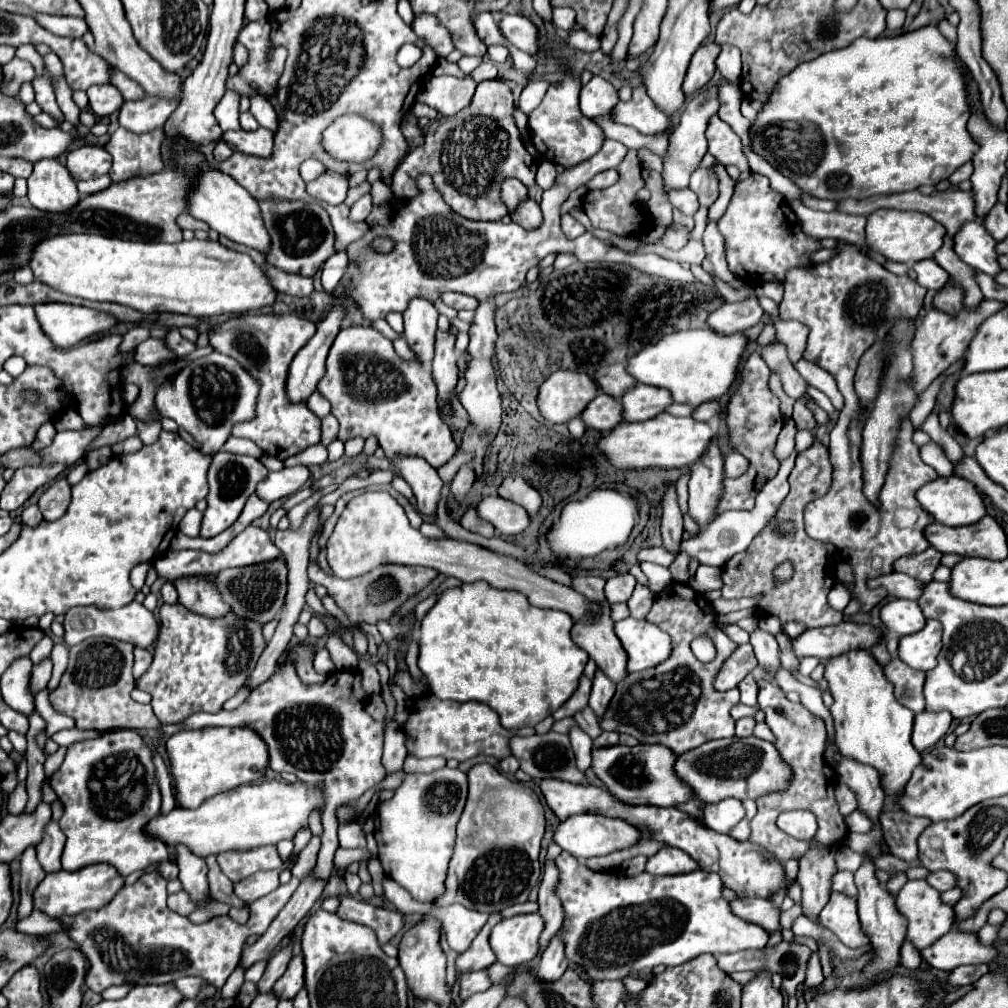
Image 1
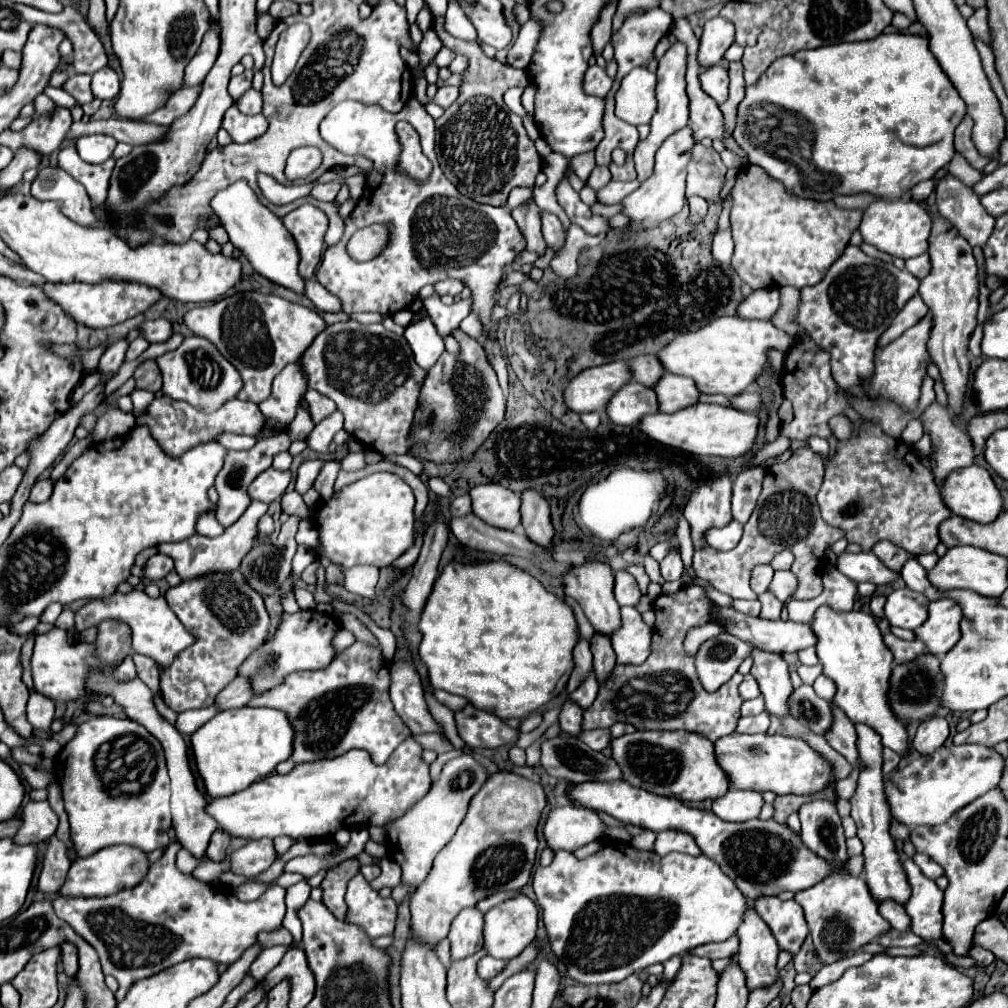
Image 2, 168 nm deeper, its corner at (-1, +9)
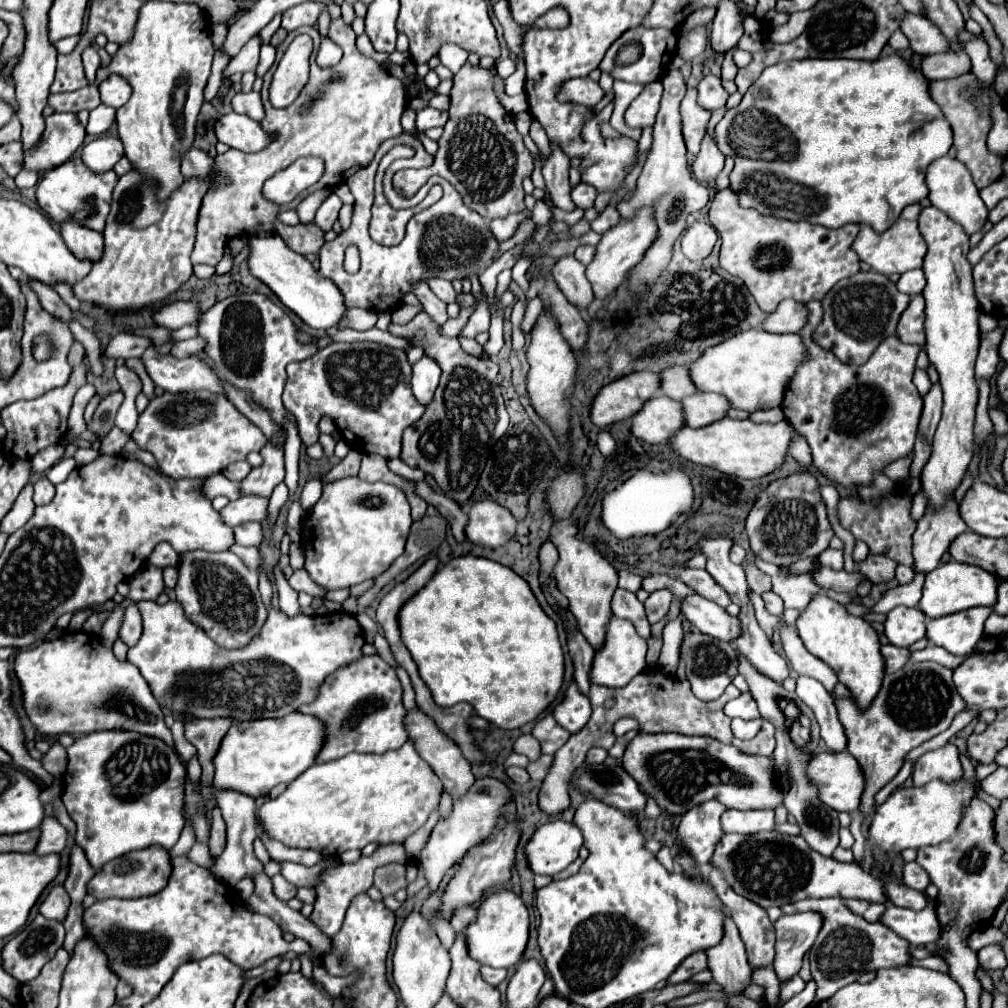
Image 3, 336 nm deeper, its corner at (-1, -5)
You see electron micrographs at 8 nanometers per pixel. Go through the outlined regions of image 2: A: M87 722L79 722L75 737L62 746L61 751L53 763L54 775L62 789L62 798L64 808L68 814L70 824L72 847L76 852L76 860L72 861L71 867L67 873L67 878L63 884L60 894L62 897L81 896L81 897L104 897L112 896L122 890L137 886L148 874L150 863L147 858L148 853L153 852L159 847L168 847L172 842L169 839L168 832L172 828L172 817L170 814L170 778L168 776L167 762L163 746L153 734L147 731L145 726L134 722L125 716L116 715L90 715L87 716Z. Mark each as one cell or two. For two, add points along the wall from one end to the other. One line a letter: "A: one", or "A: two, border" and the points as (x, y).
A: two, border (147, 853), (133, 845), (116, 844), (102, 848), (84, 857), (76, 857)

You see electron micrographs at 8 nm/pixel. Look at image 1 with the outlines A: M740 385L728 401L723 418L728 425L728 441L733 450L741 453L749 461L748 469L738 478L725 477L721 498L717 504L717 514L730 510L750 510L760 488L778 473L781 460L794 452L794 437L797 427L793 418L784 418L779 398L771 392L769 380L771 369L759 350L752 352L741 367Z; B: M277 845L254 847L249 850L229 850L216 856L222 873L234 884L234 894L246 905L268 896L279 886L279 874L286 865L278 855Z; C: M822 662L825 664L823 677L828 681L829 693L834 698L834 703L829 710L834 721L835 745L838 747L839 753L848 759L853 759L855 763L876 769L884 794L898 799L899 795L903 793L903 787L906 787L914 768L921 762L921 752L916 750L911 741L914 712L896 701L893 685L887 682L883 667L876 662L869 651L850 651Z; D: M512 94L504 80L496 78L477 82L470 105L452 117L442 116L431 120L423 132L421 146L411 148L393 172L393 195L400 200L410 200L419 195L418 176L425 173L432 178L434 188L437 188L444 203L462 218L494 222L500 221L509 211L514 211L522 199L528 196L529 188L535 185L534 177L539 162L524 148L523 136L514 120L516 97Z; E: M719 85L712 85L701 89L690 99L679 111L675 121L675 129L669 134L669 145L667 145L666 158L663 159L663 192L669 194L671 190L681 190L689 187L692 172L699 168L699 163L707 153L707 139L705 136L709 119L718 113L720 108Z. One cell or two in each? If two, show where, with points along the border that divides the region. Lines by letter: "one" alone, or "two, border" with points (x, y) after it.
A: two, border (785, 418), (774, 447), (774, 454), (780, 460)
B: two, border (284, 865), (270, 870), (257, 870), (234, 884)
C: one
D: two, border (528, 188), (515, 176), (507, 176), (500, 183), (500, 197), (509, 210)
E: one

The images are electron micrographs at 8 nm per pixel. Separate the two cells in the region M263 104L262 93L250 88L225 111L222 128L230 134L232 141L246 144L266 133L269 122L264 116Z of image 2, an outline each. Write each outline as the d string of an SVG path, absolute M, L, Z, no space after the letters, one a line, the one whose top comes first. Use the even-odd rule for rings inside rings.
M250 88L235 102L239 111L247 115L256 115L263 112L263 97L259 90Z
M236 103L225 111L222 120L222 128L230 134L232 141L238 144L246 144L259 138L268 130L269 122L264 113L247 115L239 111Z

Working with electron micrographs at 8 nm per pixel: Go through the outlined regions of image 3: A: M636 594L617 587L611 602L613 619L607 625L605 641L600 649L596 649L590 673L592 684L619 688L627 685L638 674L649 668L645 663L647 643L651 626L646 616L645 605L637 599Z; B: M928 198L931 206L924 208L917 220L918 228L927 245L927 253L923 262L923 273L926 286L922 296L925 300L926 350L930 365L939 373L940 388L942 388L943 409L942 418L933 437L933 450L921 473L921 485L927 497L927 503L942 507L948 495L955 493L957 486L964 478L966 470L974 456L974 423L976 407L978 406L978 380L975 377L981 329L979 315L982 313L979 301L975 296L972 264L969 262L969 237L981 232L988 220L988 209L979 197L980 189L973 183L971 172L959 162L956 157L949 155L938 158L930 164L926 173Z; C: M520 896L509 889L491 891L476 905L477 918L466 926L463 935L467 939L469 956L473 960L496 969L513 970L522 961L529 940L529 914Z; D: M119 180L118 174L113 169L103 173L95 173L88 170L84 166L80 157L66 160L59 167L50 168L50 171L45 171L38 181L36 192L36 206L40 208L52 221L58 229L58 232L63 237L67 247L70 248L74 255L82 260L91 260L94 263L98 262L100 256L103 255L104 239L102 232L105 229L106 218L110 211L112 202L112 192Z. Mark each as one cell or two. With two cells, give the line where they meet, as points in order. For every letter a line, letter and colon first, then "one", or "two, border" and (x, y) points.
A: two, border (614, 617), (627, 619), (645, 639)
B: two, border (931, 205), (955, 221), (969, 236)
C: one
D: two, border (56, 225), (62, 219), (72, 218), (87, 227), (101, 232)

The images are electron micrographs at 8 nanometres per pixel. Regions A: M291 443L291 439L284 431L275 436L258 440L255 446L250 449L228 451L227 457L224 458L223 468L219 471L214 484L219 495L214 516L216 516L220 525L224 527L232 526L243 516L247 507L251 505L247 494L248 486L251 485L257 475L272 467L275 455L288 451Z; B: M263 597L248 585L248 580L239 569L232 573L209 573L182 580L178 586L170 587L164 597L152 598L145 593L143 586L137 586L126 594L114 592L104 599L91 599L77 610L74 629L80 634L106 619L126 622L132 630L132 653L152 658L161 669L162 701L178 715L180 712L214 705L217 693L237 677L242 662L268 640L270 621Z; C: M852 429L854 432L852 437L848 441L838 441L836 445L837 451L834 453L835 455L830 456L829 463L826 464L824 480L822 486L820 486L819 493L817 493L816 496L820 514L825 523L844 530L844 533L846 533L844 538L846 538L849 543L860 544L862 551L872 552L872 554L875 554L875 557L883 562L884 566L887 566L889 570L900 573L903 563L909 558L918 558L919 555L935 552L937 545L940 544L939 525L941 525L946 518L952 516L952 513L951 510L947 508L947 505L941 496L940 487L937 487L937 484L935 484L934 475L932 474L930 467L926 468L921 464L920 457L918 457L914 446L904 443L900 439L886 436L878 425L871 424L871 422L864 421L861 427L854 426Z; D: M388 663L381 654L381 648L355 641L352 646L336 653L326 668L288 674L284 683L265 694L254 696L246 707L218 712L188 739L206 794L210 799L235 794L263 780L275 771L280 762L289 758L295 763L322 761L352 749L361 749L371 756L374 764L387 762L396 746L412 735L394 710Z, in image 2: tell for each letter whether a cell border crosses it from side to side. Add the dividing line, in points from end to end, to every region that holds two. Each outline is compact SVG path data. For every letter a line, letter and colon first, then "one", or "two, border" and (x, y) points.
A: one
B: two, border (164, 596), (170, 609), (195, 636), (195, 640), (167, 667), (161, 669)
C: two, border (870, 551), (870, 548), (877, 541), (886, 539), (903, 547), (912, 556)
D: two, border (247, 706), (267, 706), (281, 709), (287, 715), (287, 720), (294, 730), (290, 758)

